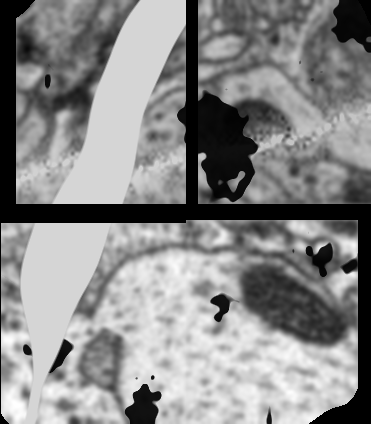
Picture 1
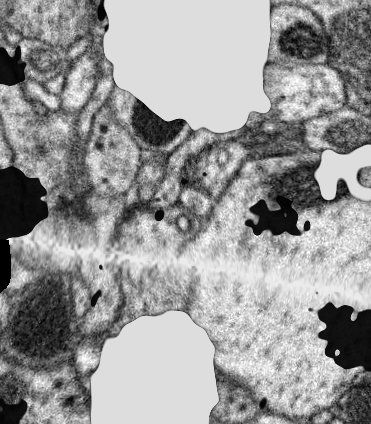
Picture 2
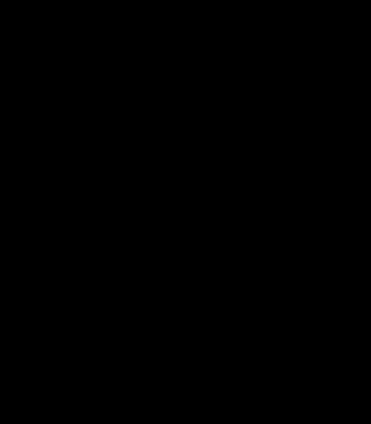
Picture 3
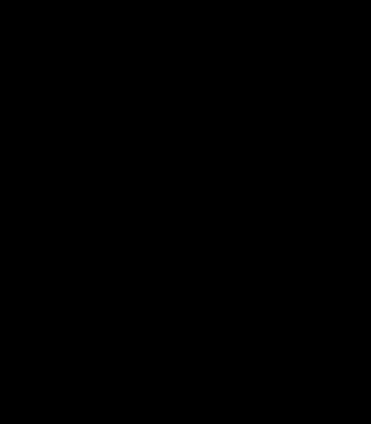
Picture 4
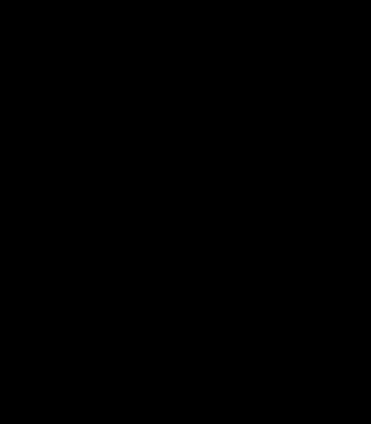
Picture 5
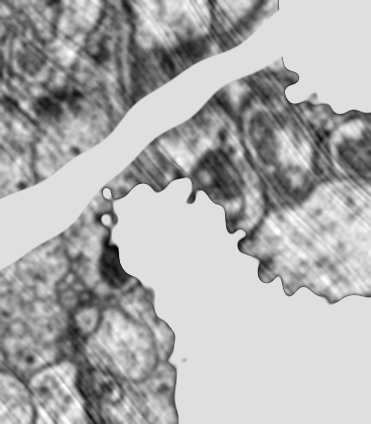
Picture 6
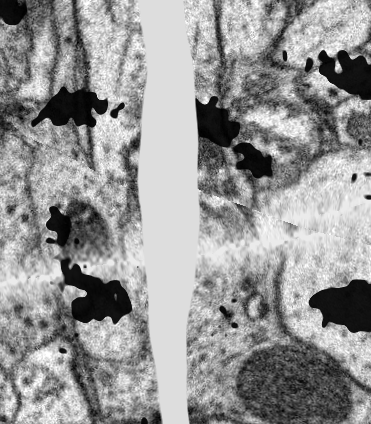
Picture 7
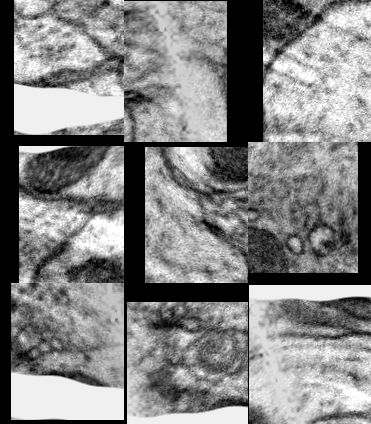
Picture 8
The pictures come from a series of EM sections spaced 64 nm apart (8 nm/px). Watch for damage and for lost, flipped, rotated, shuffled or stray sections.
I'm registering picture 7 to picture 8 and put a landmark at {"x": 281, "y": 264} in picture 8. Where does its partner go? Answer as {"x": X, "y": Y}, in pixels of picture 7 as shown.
{"x": 283, "y": 350}

